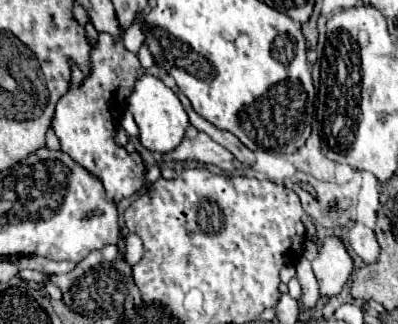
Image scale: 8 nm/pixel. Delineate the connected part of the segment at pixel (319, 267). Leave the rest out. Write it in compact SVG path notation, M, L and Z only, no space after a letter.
M325 238L323 248L313 260L313 272L321 296L337 296L353 270L353 260L339 238Z

